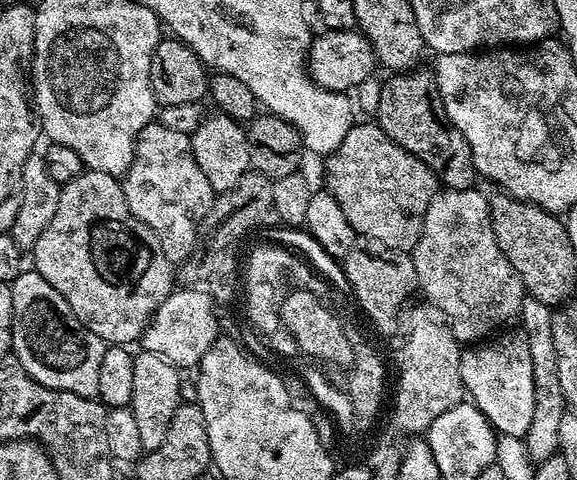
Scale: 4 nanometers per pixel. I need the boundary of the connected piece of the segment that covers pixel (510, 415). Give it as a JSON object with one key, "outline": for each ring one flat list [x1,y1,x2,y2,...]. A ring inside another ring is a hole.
{"outline":[[522,332,506,333,463,349,461,379,466,396,487,416,497,434,526,438,529,422,533,419,533,362,529,359,529,343,523,338]]}

